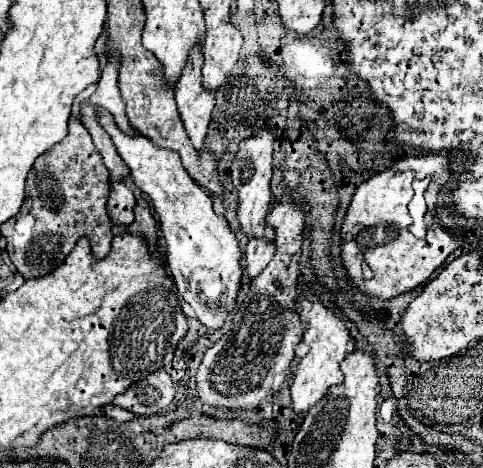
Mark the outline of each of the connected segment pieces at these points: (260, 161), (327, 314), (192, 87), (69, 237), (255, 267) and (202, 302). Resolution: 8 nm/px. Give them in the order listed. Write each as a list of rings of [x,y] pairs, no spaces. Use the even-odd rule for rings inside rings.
[[[269,128],[259,130],[257,134],[253,134],[251,138],[243,140],[239,144],[239,152],[235,154],[235,160],[231,164],[231,178],[233,178],[233,186],[239,192],[239,222],[241,222],[241,230],[247,236],[265,236],[267,240],[271,240],[275,234],[273,230],[265,230],[267,222],[265,216],[271,210],[271,176],[273,176],[273,144],[277,140],[277,134]]]
[[[307,304],[301,308],[301,318],[303,322],[307,322],[307,330],[303,340],[309,346],[321,346],[321,352],[311,350],[305,358],[299,360],[297,370],[295,370],[295,378],[291,384],[291,400],[293,400],[293,410],[297,414],[307,414],[307,410],[319,402],[323,398],[323,394],[329,390],[329,386],[335,386],[339,382],[343,382],[343,374],[339,370],[339,362],[345,358],[347,354],[347,342],[349,342],[349,330],[347,326],[337,320],[337,316],[325,308],[323,304]]]
[[[195,46],[175,86],[175,100],[177,100],[179,114],[183,118],[185,130],[193,146],[197,148],[203,146],[205,142],[211,110],[215,106],[215,96],[209,90],[203,90],[201,66],[203,66],[203,52],[201,52],[201,46]]]
[[[75,118],[69,120],[69,132],[63,142],[55,144],[47,154],[43,154],[31,168],[25,186],[25,204],[19,216],[7,220],[1,230],[7,238],[7,252],[17,272],[25,278],[39,278],[51,274],[75,248],[81,236],[91,240],[91,248],[95,258],[107,256],[111,248],[111,220],[107,216],[107,198],[109,198],[111,182],[99,152],[95,150],[89,132]],[[25,214],[33,216],[33,228],[25,246],[15,244],[15,222]]]
[[[251,238],[245,248],[245,272],[249,278],[255,278],[273,258],[275,242],[267,242],[265,238]]]
[[[99,110],[99,122],[111,134],[137,188],[151,198],[167,242],[167,268],[179,288],[179,296],[193,308],[197,320],[205,328],[219,330],[227,314],[235,310],[235,300],[241,290],[243,268],[239,240],[231,232],[227,220],[213,210],[213,198],[187,174],[179,154],[155,146],[141,134],[133,138],[125,136],[105,110]]]

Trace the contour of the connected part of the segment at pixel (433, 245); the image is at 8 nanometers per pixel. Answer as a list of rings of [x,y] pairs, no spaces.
[[[423,154],[423,156],[405,156],[397,162],[393,162],[383,172],[371,176],[365,180],[347,210],[341,236],[341,256],[343,266],[349,274],[349,280],[365,294],[377,296],[377,298],[395,298],[401,296],[417,286],[421,286],[429,276],[447,260],[449,254],[453,254],[461,244],[463,236],[457,236],[453,230],[445,228],[439,218],[433,218],[429,224],[429,230],[425,238],[415,238],[409,232],[409,226],[413,224],[407,204],[411,200],[411,182],[423,180],[427,176],[433,176],[429,190],[435,192],[435,196],[441,192],[441,188],[449,182],[451,158],[447,154]]]

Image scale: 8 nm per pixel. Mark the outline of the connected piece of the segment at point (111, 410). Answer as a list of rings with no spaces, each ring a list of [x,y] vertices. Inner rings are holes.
[[[107,404],[105,408],[105,414],[113,420],[119,420],[119,422],[125,422],[125,420],[133,420],[135,414],[129,414],[129,410],[123,410],[121,406],[115,406],[115,404]]]

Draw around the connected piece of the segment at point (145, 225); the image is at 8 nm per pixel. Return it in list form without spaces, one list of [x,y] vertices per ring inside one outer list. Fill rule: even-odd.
[[[137,200],[135,208],[133,208],[133,214],[135,214],[135,220],[133,220],[133,224],[131,224],[127,230],[129,230],[131,234],[135,234],[135,232],[145,234],[149,246],[153,248],[155,242],[157,242],[157,228],[155,228],[157,222],[155,222],[155,218],[153,218],[153,214],[151,214],[149,204],[147,204],[145,200]]]

